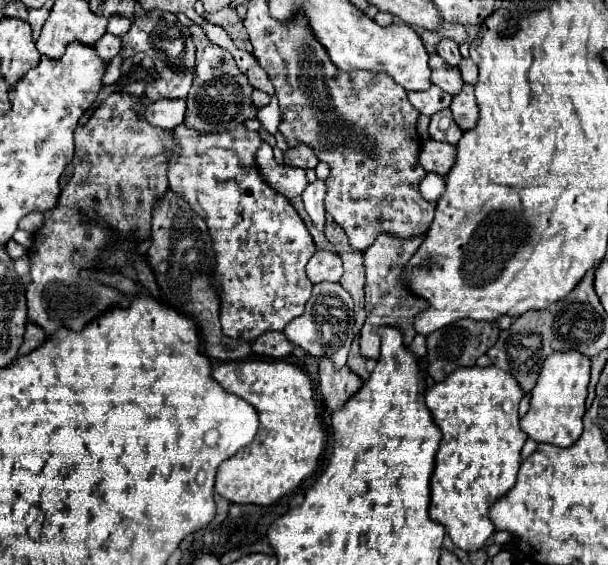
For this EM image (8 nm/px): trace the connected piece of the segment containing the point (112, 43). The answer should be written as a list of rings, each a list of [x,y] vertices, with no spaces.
[[[105,33],[101,37],[101,41],[95,45],[95,51],[97,51],[97,55],[101,57],[101,61],[105,65],[111,65],[111,61],[115,59],[115,55],[121,51],[121,39]]]

